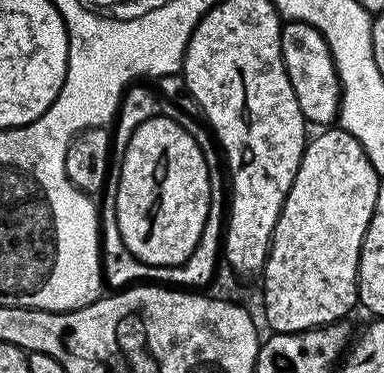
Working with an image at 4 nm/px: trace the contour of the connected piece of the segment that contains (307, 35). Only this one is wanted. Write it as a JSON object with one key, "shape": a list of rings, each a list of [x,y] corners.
{"shape":[[[298,20],[282,23],[281,53],[291,78],[291,86],[295,90],[295,98],[299,102],[299,110],[303,110],[306,121],[310,125],[332,125],[341,115],[341,83],[323,34],[319,34],[315,26]]]}

